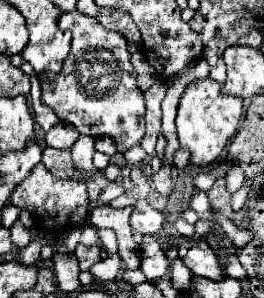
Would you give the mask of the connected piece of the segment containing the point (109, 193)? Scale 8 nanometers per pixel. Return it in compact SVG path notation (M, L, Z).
M111 182L103 192L101 192L101 198L99 198L99 202L97 204L105 204L105 202L111 202L113 198L117 198L117 196L121 196L125 190L123 190L123 186L117 186L115 182Z

